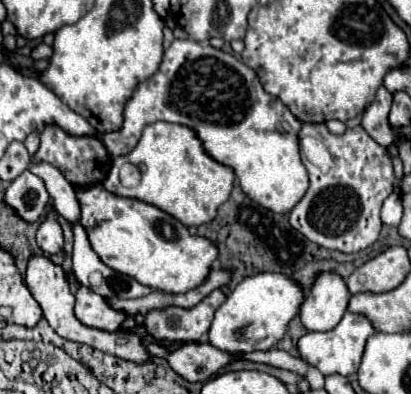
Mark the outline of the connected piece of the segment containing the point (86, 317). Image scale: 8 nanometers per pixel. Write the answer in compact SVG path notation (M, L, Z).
M79 287L79 291L75 293L75 317L87 325L87 327L95 327L95 329L103 329L103 331L117 331L119 325L123 323L125 315L119 315L119 311L111 309L109 303L97 295L95 291L87 289L87 287Z

